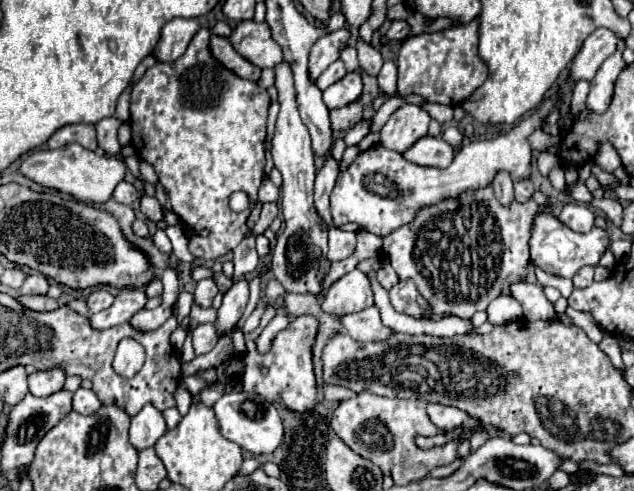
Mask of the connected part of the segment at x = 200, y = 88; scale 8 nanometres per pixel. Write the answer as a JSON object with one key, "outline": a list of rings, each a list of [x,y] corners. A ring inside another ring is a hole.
{"outline":[[[199,28],[181,58],[175,62],[157,62],[135,82],[131,90],[131,144],[137,156],[155,168],[173,212],[191,230],[211,230],[207,238],[201,238],[201,246],[189,246],[191,254],[203,260],[217,260],[231,252],[247,232],[247,218],[257,202],[257,190],[265,174],[265,126],[271,98],[257,82],[237,76],[215,60],[213,52],[209,52],[209,38],[211,30]],[[237,190],[249,196],[249,208],[243,212],[229,208],[229,198]]]}

